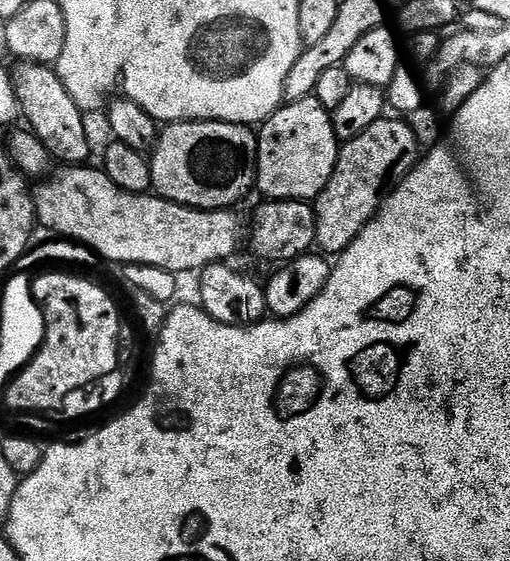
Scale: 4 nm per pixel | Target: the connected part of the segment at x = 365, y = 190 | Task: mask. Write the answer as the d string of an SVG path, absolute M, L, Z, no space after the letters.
M383 118L372 122L372 126L368 126L368 130L364 130L355 140L347 140L341 145L327 182L312 204L313 239L318 248L323 248L319 248L323 253L340 253L358 236L377 211L380 197L387 187L386 179L397 164L402 170L414 166L420 152L418 140L409 123L400 118L394 119L398 120Z

